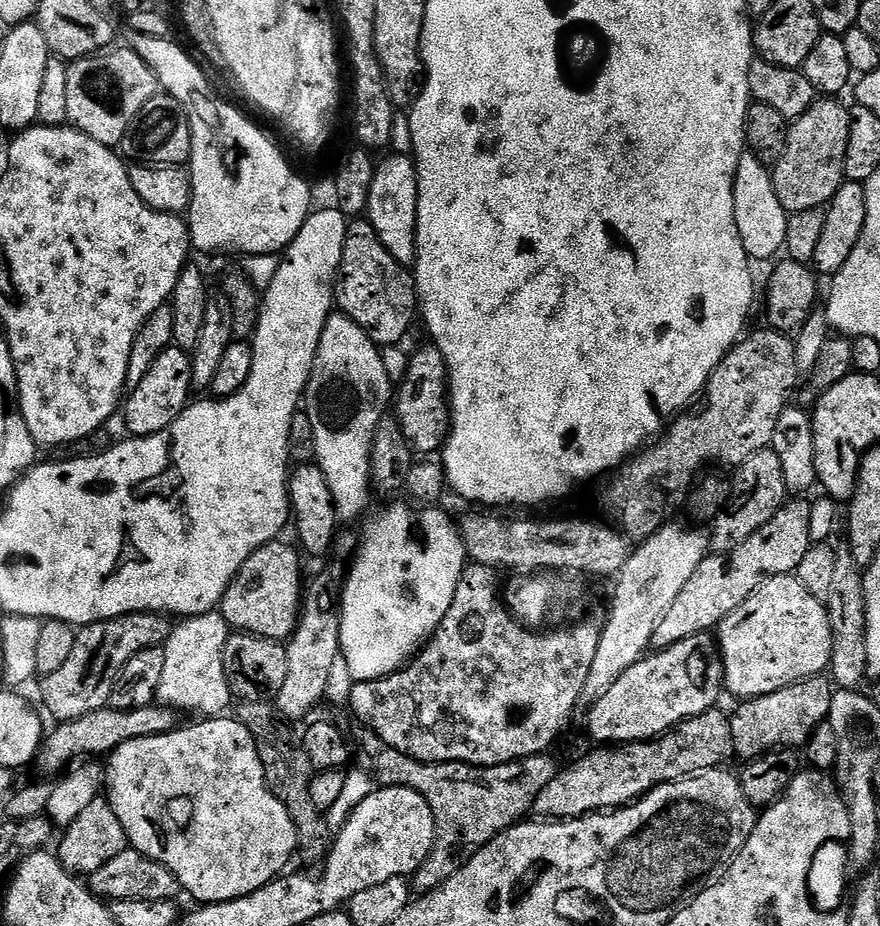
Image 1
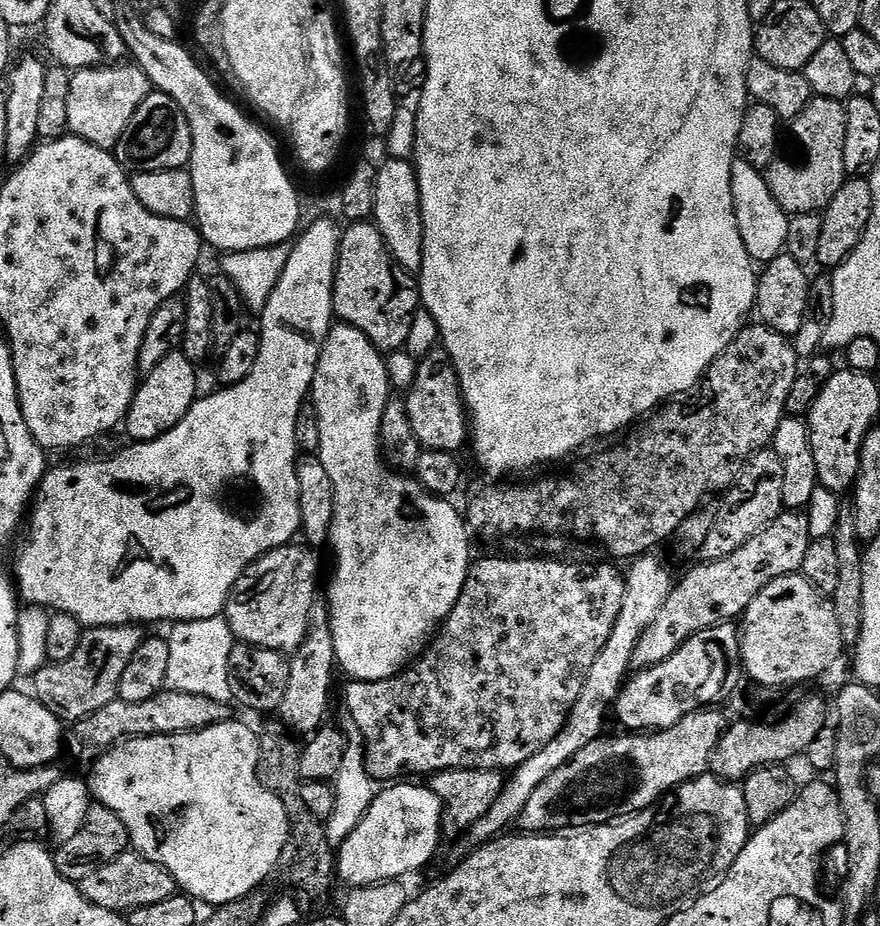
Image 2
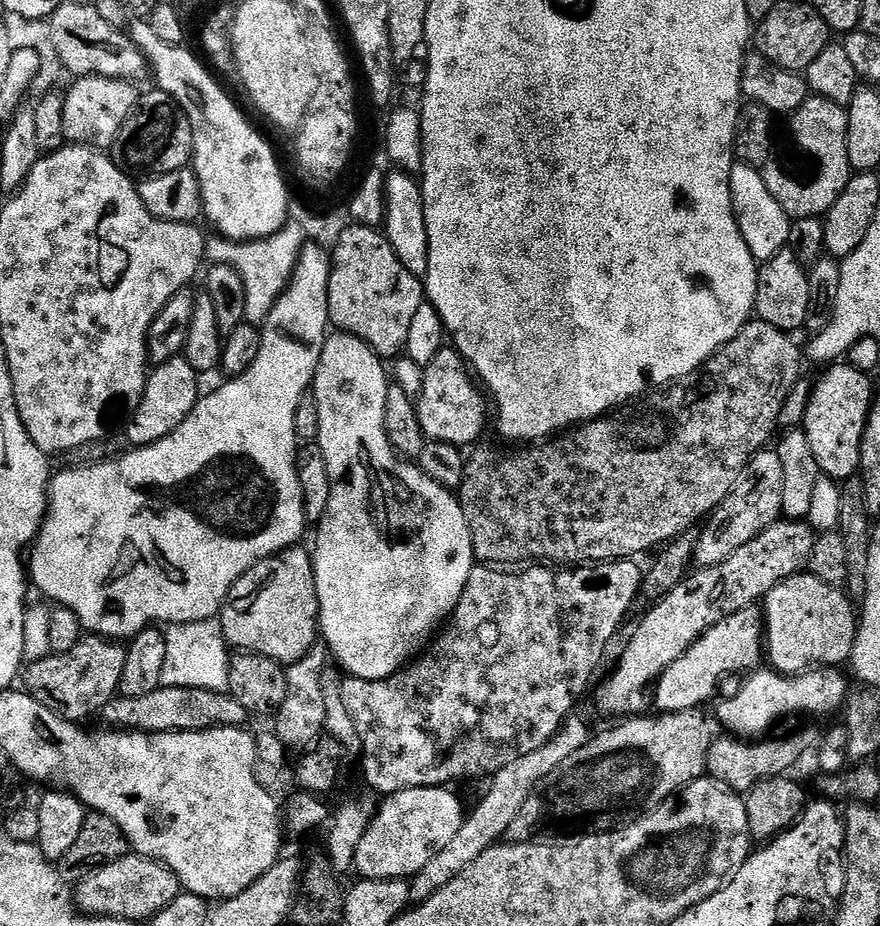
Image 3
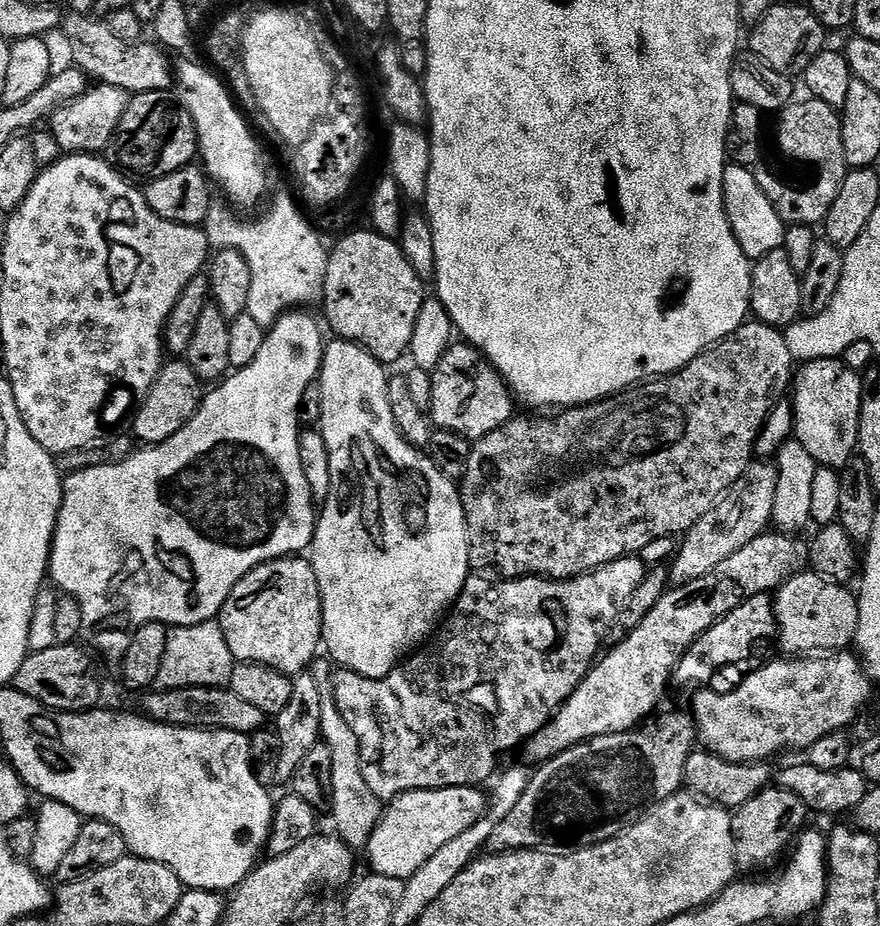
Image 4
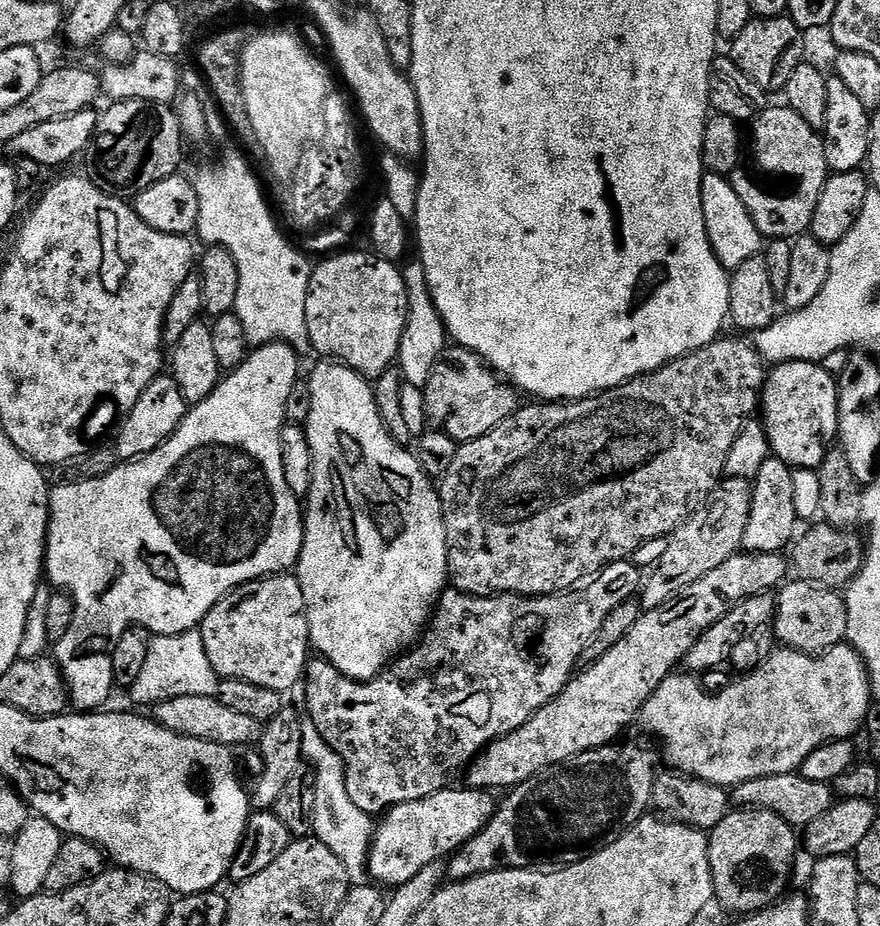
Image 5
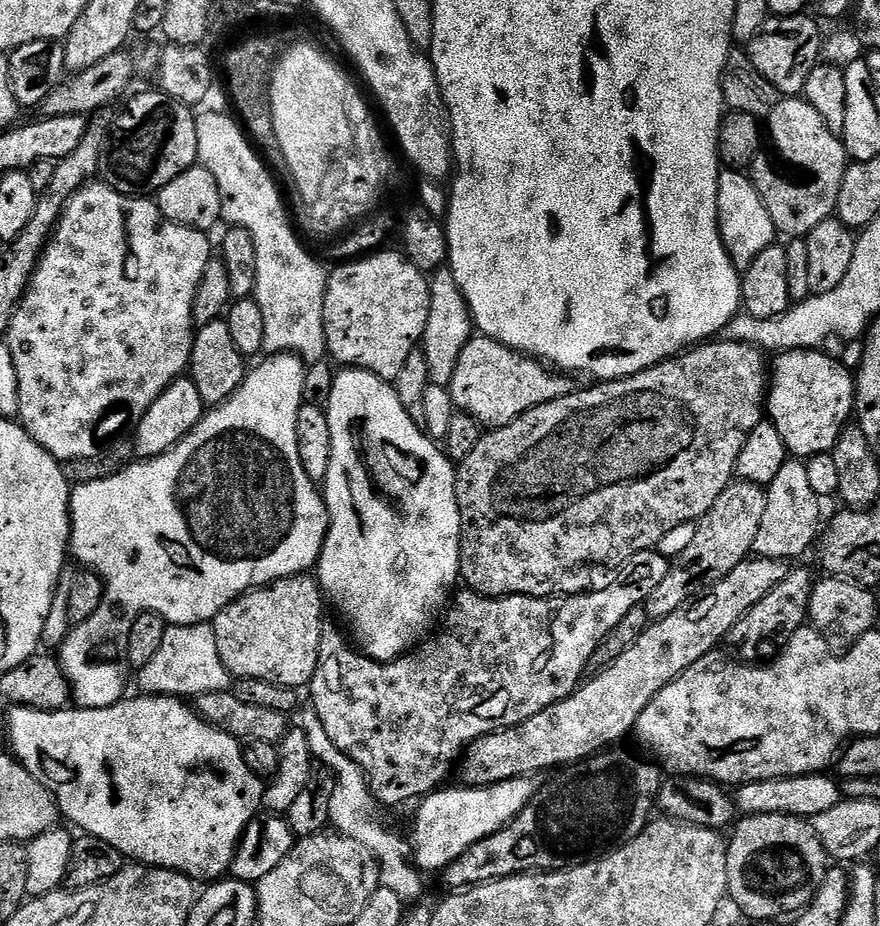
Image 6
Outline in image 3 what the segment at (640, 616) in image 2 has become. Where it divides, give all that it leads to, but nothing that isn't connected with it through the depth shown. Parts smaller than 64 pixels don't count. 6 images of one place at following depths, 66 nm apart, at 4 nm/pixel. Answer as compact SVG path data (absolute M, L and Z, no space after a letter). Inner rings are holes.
M577 714L569 715L562 723L555 735L551 737L546 745L514 762L508 764L501 771L493 775L490 788L478 806L465 817L464 824L454 839L448 842L411 879L409 883L409 899L413 903L420 903L428 900L437 893L438 890L446 886L447 882L453 881L470 864L503 839L510 828L510 823L518 816L518 812L525 805L526 798L530 796L533 789L540 784L542 778L557 769L558 766L570 758L571 754L576 754L582 746L591 740L592 732L588 730L587 724Z

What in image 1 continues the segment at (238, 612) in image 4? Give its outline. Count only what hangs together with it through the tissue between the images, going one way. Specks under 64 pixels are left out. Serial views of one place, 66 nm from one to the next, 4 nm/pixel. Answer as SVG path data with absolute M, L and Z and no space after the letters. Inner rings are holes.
M280 543L267 544L250 554L250 558L230 582L218 605L229 629L281 642L287 641L296 631L302 607L301 553L295 547L292 549L290 545Z

